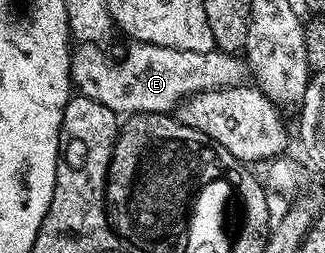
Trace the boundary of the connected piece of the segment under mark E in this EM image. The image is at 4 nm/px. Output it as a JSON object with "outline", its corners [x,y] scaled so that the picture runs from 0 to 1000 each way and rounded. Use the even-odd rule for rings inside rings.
{"outline":[[[458,166],[391,170],[382,233],[342,245],[295,174],[246,174],[222,202],[222,320],[231,352],[302,411],[326,411],[363,458],[425,447],[538,439],[554,407],[594,372],[649,356],[708,356],[766,320],[769,273],[748,225],[692,213],[674,190],[634,206],[572,206]]]}

